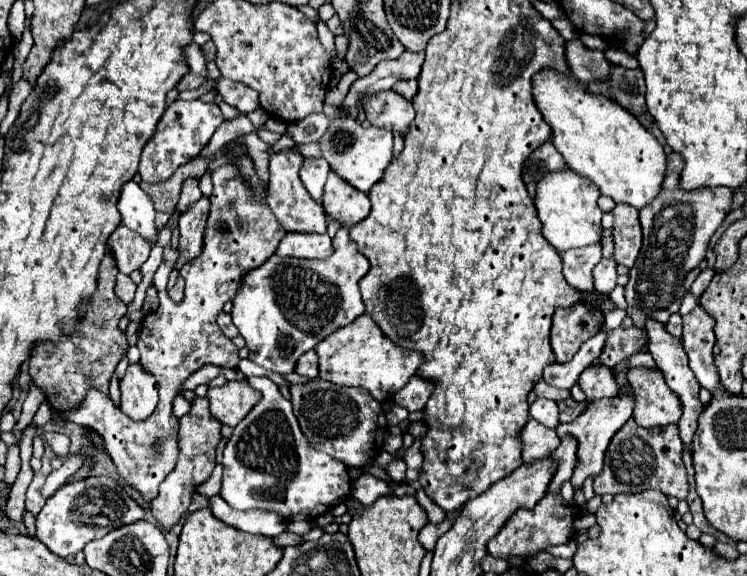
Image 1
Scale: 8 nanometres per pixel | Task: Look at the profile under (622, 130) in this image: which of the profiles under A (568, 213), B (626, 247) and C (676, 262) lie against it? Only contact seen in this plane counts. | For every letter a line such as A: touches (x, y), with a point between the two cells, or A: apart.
A: touches (584, 179)
B: touches (629, 205)
C: touches (661, 186)

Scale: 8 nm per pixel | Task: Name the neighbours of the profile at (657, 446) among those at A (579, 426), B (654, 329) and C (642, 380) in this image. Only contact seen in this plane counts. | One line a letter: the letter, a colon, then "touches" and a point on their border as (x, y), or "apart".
A: touches (608, 446)
B: touches (680, 435)
C: touches (651, 426)

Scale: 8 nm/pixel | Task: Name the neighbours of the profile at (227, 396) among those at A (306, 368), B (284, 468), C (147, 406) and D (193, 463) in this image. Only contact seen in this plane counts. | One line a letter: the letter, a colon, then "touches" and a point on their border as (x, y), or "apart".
A: apart
B: touches (255, 404)
C: apart
D: touches (211, 412)

